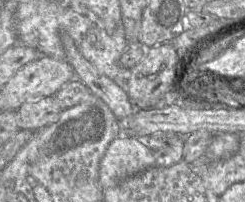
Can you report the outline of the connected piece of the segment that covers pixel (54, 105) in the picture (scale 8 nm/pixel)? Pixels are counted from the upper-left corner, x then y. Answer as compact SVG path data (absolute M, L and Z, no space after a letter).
M54 96L29 101L17 110L17 121L20 130L36 131L55 122L62 108Z

